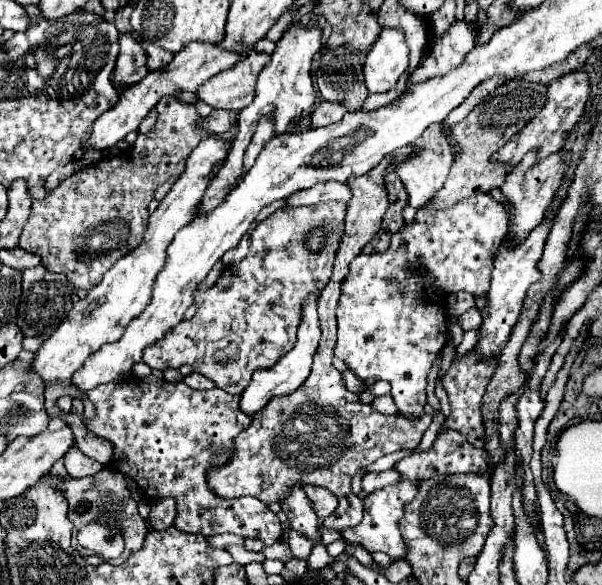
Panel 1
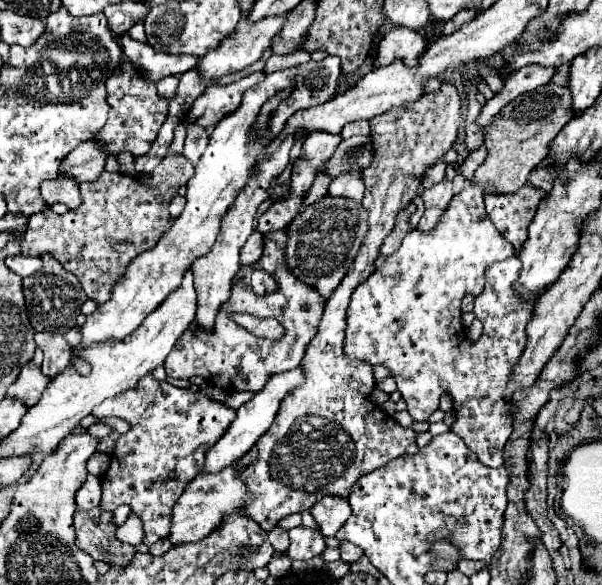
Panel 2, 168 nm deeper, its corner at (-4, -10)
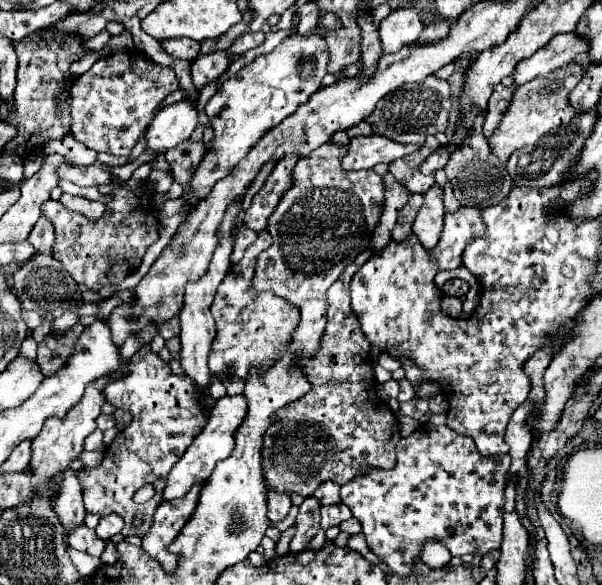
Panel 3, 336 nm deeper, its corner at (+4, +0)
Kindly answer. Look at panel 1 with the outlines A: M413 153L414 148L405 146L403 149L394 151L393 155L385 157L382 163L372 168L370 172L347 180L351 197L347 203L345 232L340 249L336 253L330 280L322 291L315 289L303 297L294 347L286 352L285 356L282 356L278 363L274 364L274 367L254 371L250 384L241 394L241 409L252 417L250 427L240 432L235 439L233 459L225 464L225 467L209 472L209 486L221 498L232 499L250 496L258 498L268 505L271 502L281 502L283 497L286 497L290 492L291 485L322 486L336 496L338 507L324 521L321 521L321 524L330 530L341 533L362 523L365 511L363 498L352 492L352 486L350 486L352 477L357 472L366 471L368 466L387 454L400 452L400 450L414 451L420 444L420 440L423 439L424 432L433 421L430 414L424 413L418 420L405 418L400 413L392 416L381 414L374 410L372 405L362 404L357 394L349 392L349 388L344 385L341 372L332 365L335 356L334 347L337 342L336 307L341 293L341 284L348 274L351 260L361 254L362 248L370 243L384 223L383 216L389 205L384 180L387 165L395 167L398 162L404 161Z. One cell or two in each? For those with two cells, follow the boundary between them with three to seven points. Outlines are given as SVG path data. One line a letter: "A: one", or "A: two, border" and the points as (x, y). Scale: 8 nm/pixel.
A: two, border (321, 291), (316, 308), (321, 331), (309, 373), (296, 389), (271, 398), (253, 417)

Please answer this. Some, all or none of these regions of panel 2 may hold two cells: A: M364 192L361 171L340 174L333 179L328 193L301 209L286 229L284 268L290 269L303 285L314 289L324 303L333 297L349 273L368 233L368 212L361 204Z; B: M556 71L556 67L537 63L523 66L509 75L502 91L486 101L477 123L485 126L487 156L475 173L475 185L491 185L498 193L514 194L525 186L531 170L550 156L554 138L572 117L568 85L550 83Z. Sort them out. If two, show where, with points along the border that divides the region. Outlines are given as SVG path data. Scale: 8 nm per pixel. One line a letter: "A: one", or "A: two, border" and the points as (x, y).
A: two, border (328, 193), (350, 197), (360, 203)
B: two, border (549, 83), (539, 85), (532, 91), (521, 93), (512, 99), (485, 127)

